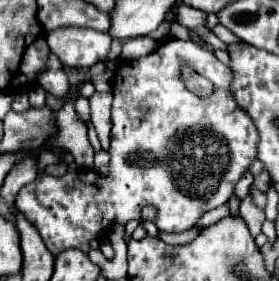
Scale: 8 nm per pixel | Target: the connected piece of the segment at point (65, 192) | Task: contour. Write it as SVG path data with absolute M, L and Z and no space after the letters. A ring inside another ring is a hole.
M172 39L158 47L154 53L124 61L114 73L114 101L112 101L112 131L110 131L110 175L98 173L96 183L90 183L87 171L66 171L62 177L42 173L39 179L24 185L16 195L16 207L32 221L40 231L46 247L52 255L68 249L90 251L90 241L104 235L110 225L128 221L142 221L142 209L146 205L156 209L156 225L162 231L186 231L210 209L224 205L234 193L234 185L240 175L248 171L256 159L256 127L232 99L228 99L228 79L232 73L220 63L210 49L196 45L194 41ZM182 67L192 67L198 75L210 79L216 91L208 99L200 99L190 93L182 81Z

